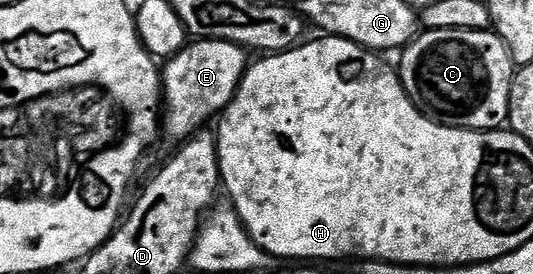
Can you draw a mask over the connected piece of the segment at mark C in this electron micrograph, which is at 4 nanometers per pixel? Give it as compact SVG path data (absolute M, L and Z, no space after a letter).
M424 29L422 33L416 36L409 45L402 47L398 55L397 73L408 96L414 100L416 106L427 115L428 118L434 118L443 123L444 126L462 126L465 130L497 130L508 125L507 113L509 112L509 92L511 91L511 82L515 78L516 65L509 56L505 44L491 30L428 30Z

